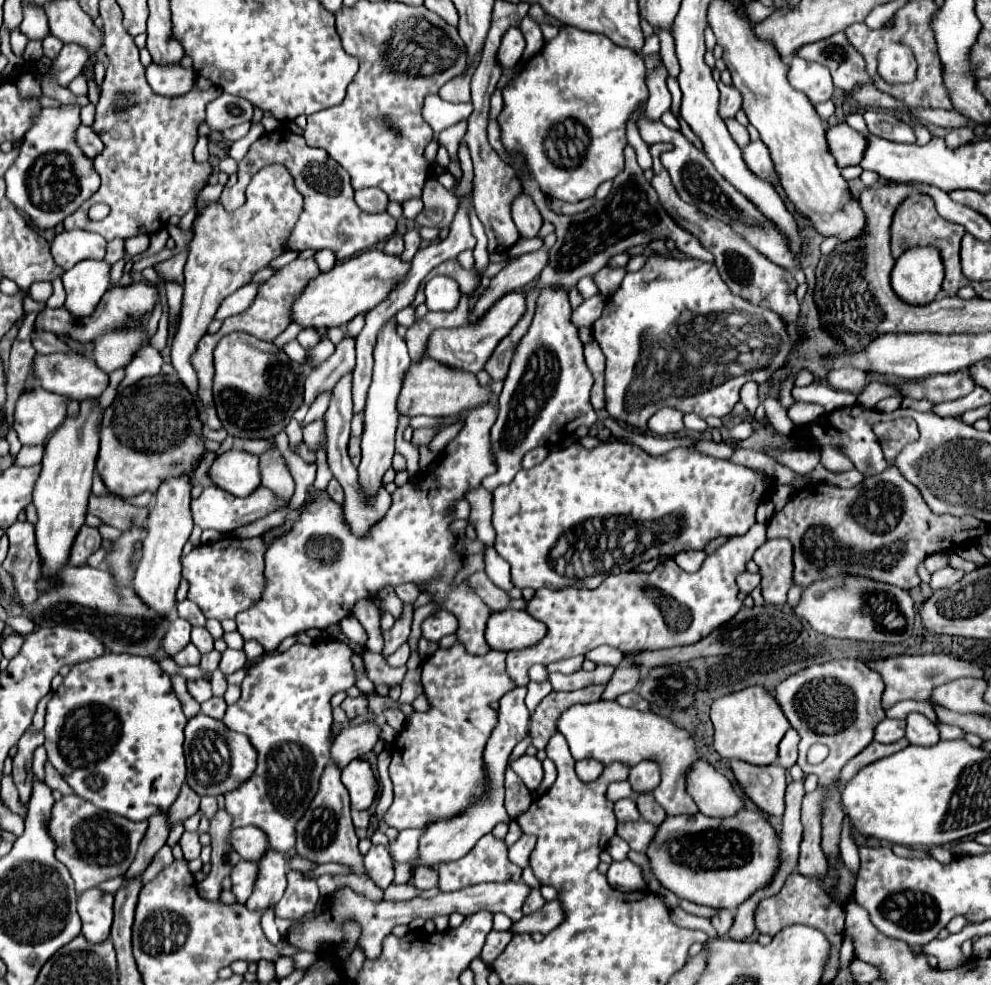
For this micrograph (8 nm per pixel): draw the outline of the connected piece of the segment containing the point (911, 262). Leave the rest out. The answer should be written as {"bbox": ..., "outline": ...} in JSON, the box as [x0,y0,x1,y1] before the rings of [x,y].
{"bbox":[891,246,943,304],"outline":[[[915,246],[903,252],[893,268],[891,286],[909,304],[929,304],[943,282],[943,260],[935,246]]]}

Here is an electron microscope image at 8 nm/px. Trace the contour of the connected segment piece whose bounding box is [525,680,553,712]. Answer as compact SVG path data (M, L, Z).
M545 680L545 682L529 682L527 690L529 690L529 692L527 692L525 704L527 704L529 712L533 712L533 710L539 706L539 702L541 702L553 688L551 688L551 682Z

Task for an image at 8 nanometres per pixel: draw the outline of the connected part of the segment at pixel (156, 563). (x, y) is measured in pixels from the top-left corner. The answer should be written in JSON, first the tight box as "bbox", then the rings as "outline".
{"bbox":[133,472,193,622],"outline":[[[185,472],[181,476],[169,476],[159,490],[155,492],[155,504],[147,518],[147,538],[143,540],[143,558],[137,564],[133,590],[143,600],[147,608],[157,612],[165,622],[169,620],[171,610],[175,608],[175,592],[181,580],[181,550],[189,540],[193,530],[191,522],[191,474]]]}

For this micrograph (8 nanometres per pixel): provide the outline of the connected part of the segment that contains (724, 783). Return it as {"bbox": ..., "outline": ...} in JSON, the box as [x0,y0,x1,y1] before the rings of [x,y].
{"bbox":[685,758,743,816],"outline":[[[697,758],[689,768],[685,786],[699,812],[707,816],[731,816],[743,808],[743,800],[735,794],[731,782],[703,758]]]}

